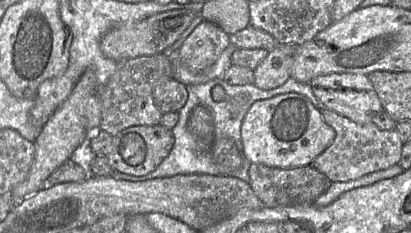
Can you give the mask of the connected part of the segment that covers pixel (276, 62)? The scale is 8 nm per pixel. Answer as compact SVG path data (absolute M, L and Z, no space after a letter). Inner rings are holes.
M276 46L253 70L253 85L262 90L271 90L283 85L291 77L292 65L293 56Z

